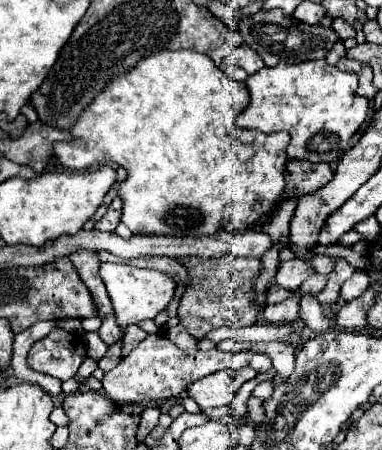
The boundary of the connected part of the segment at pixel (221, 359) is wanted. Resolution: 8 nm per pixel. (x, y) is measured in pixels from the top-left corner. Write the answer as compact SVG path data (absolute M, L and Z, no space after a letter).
M147 335L135 349L129 351L127 357L121 359L121 363L105 373L103 377L103 389L109 399L113 399L117 405L131 405L131 403L145 403L145 401L161 401L169 397L177 397L181 391L185 391L193 381L217 373L221 369L237 369L237 367L253 367L257 373L265 373L271 369L271 359L263 353L255 351L241 351L241 353L227 353L221 349L211 351L193 351L185 353L175 343L169 343L165 335Z

